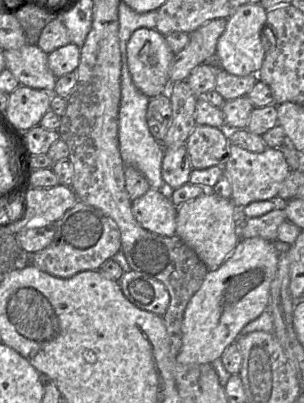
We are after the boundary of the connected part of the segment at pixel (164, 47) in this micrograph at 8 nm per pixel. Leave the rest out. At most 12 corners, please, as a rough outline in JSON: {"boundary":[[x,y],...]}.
{"boundary":[[156,29],[135,30],[127,63],[149,98],[166,93],[174,56]]}

